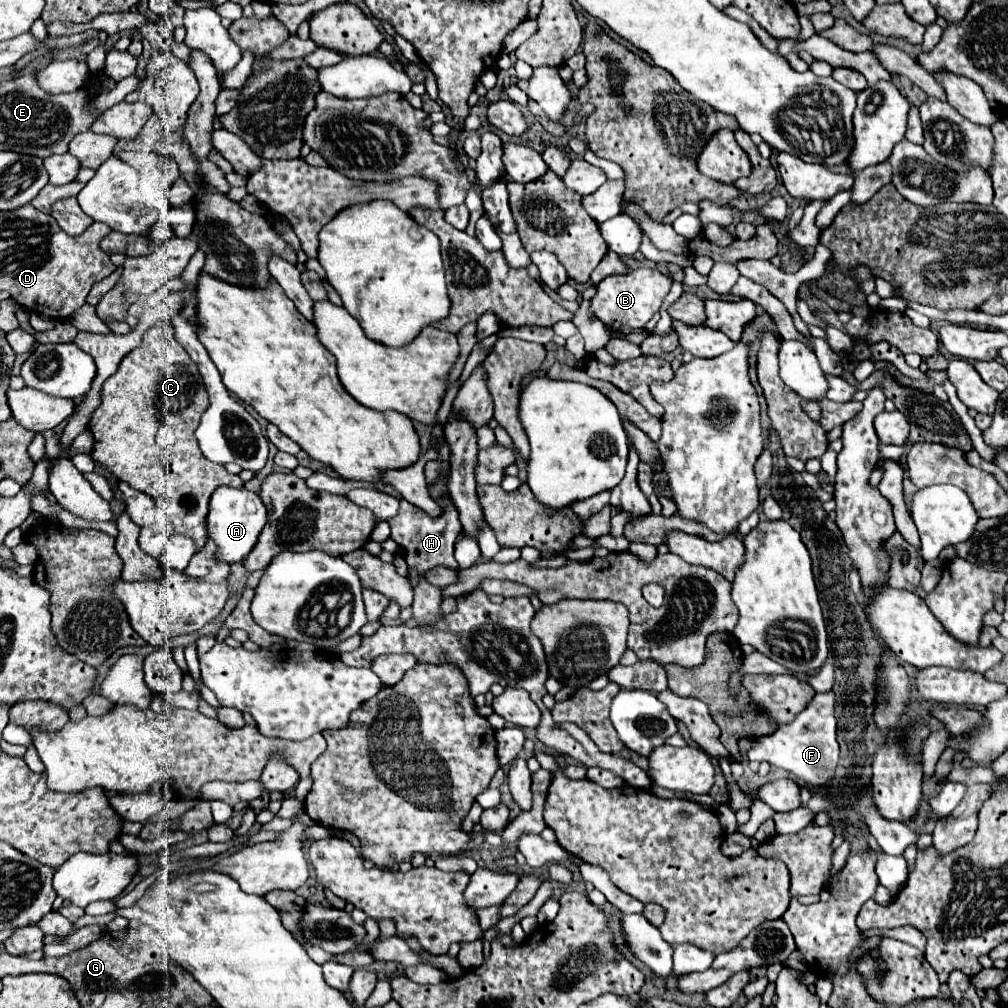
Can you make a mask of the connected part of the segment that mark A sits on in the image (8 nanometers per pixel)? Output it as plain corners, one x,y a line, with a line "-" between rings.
219,486
219,490
215,490
215,494
211,496
207,528
209,528
209,536
217,544
217,556
221,560
229,564
245,560
245,556
257,544
265,524
267,524
267,508
263,506
263,500
259,498
257,492
251,492
245,486
241,488

